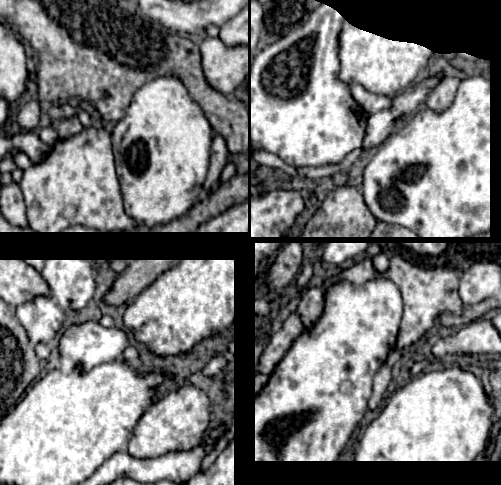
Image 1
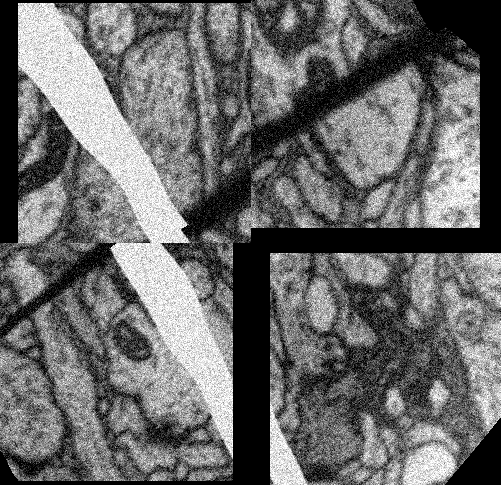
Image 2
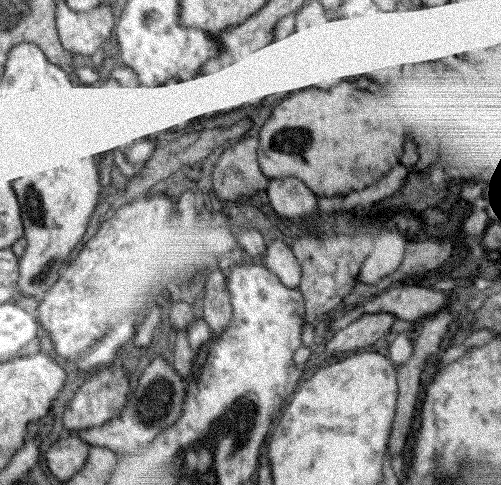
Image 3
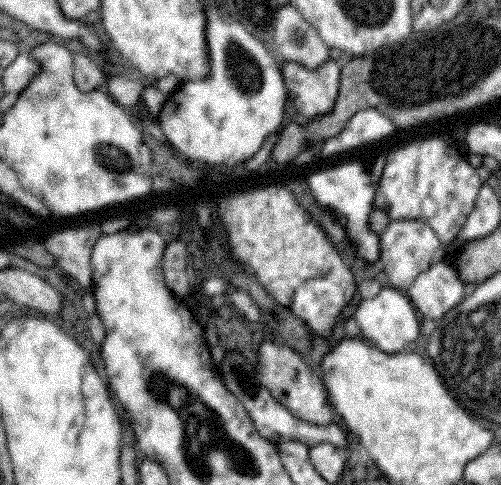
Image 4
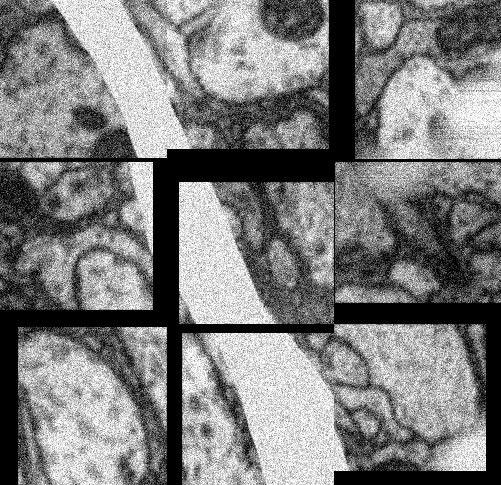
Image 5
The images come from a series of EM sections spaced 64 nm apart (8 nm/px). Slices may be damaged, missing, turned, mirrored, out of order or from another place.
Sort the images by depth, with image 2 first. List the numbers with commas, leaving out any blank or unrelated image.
2, 3, 4, 1, 5

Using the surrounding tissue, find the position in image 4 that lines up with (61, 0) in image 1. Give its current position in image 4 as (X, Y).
(485, 43)

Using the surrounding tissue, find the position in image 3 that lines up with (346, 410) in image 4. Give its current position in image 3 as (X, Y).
(48, 409)

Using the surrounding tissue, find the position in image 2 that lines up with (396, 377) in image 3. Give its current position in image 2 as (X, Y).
(389, 185)

